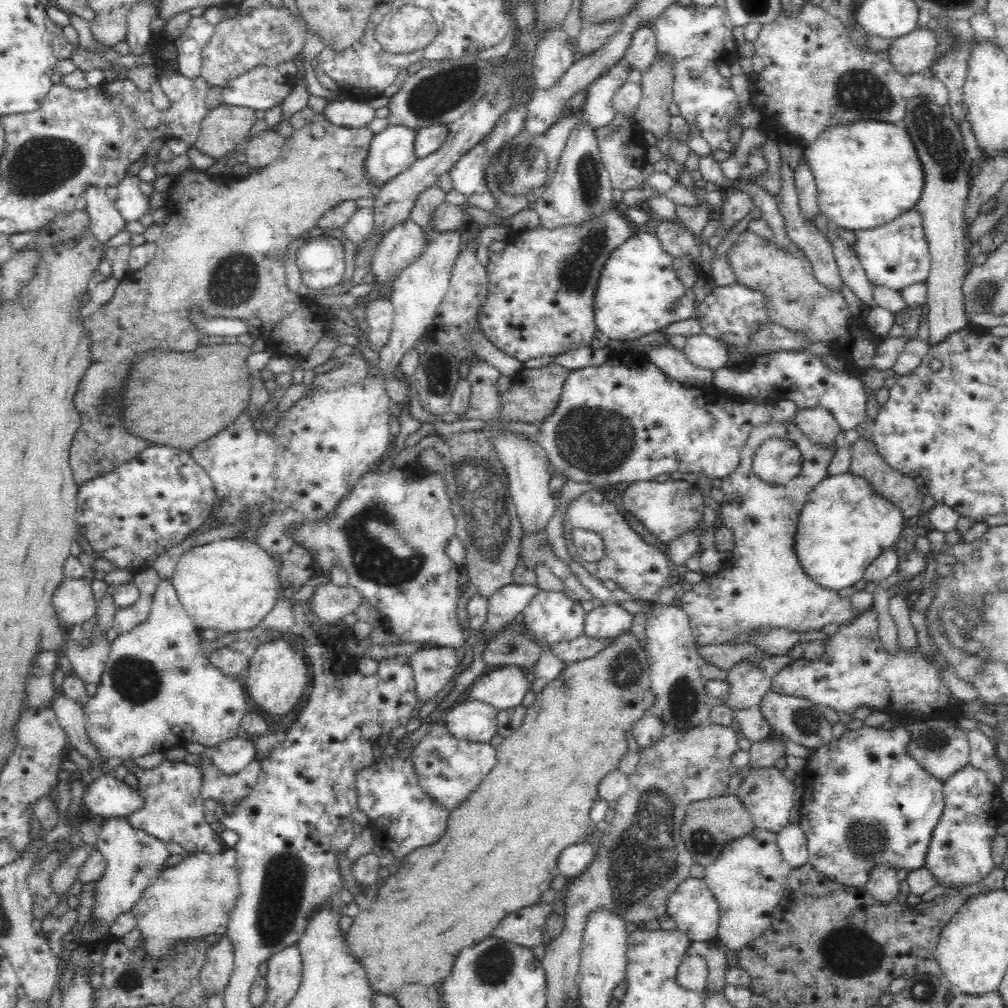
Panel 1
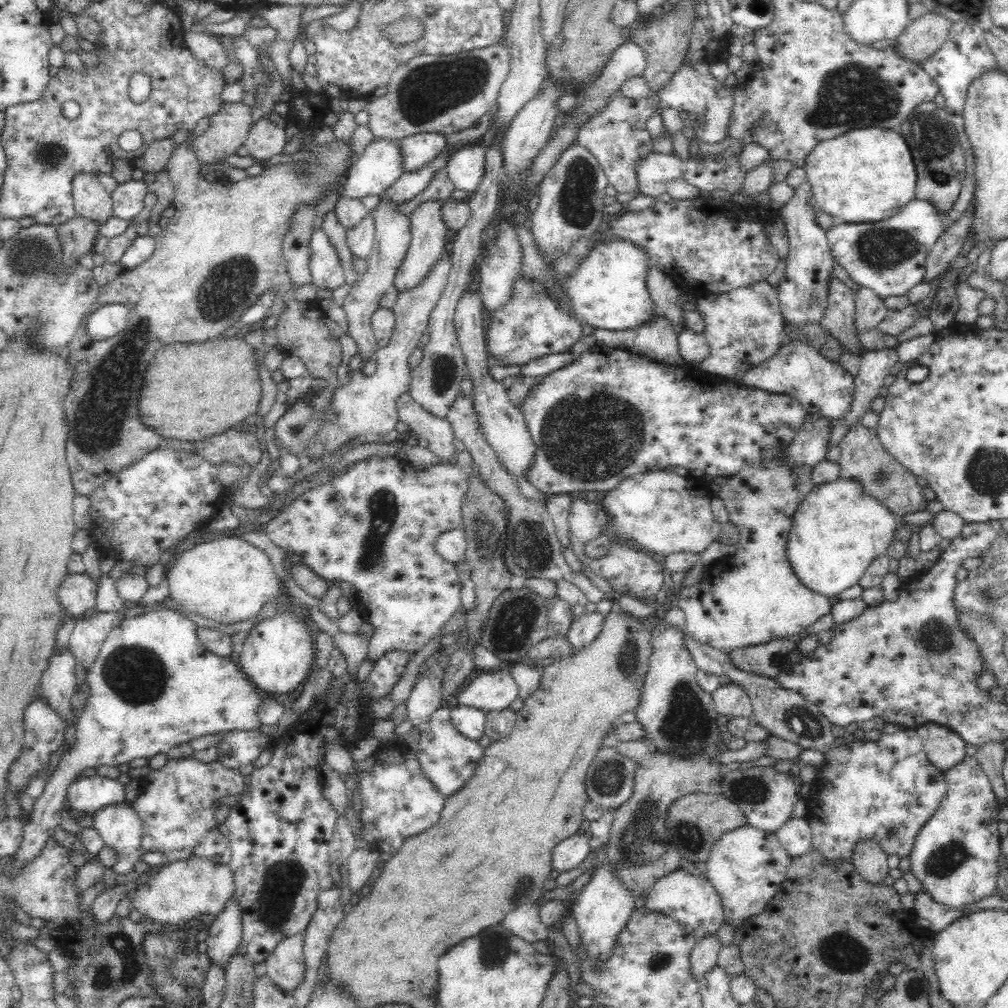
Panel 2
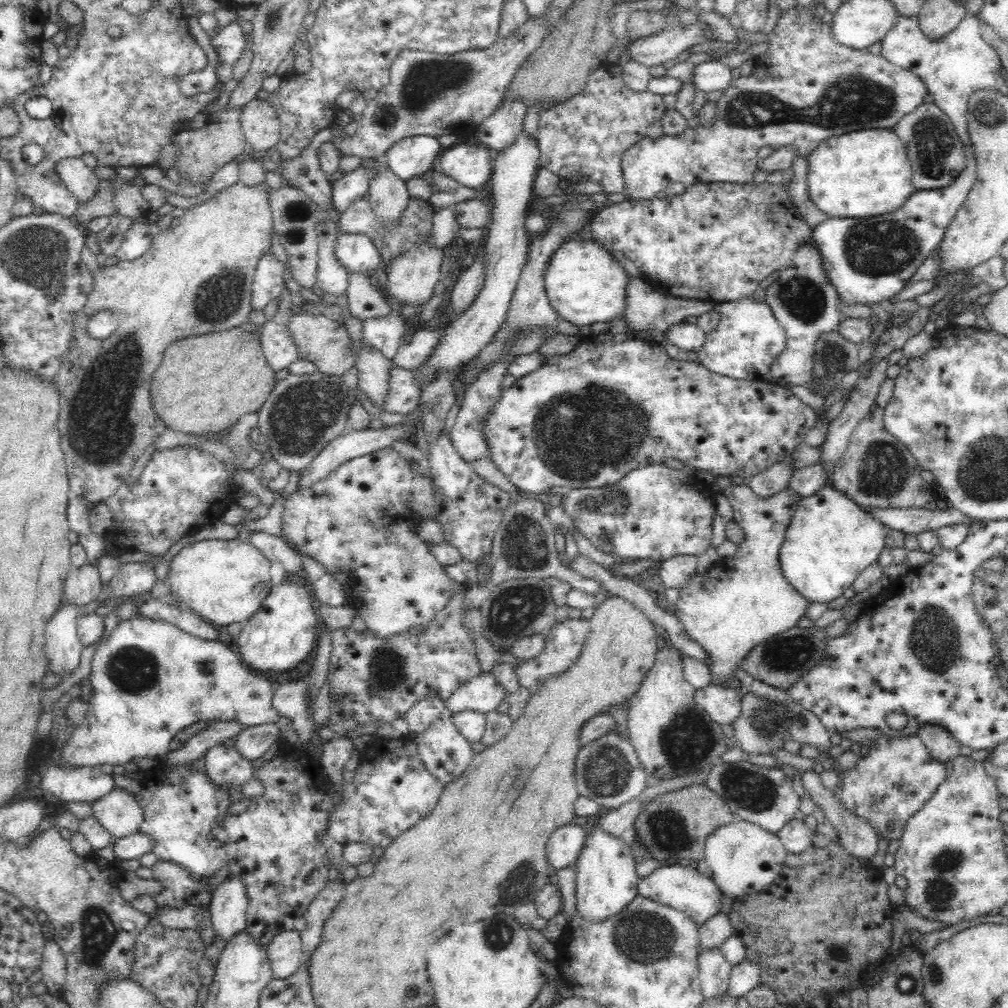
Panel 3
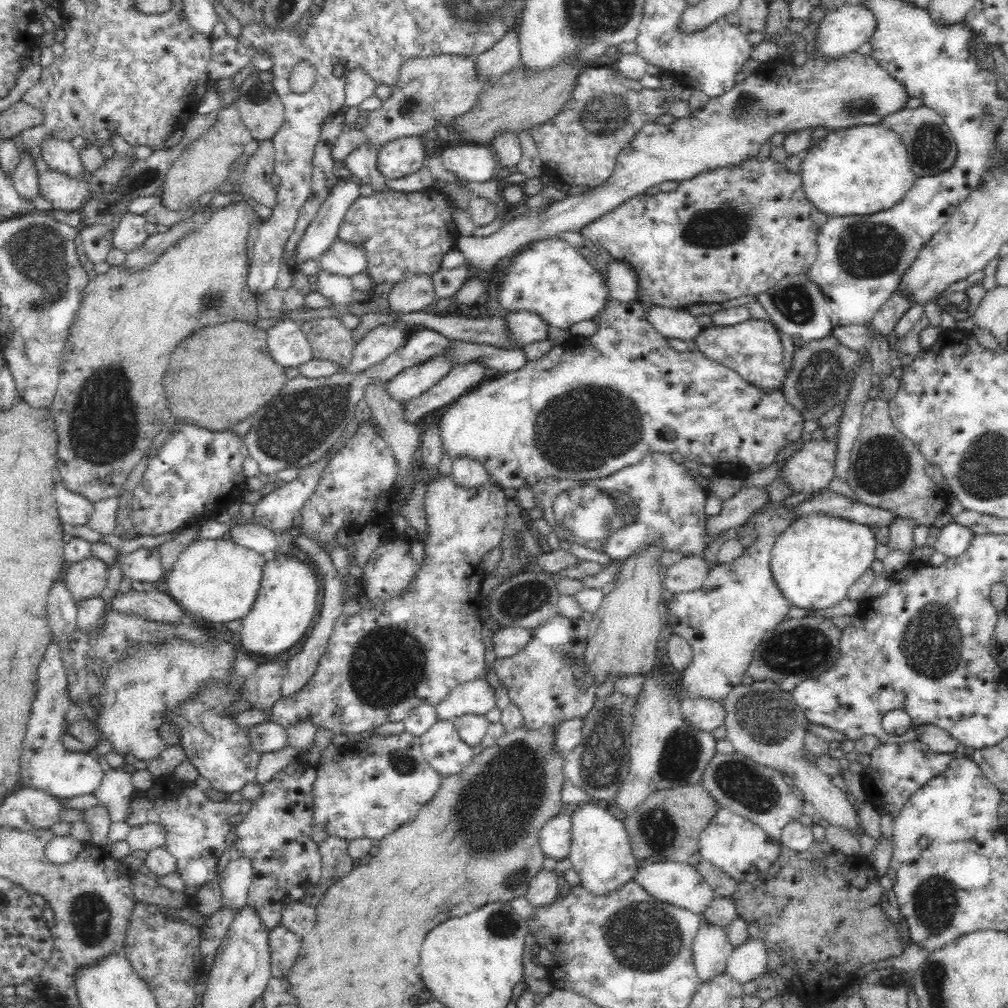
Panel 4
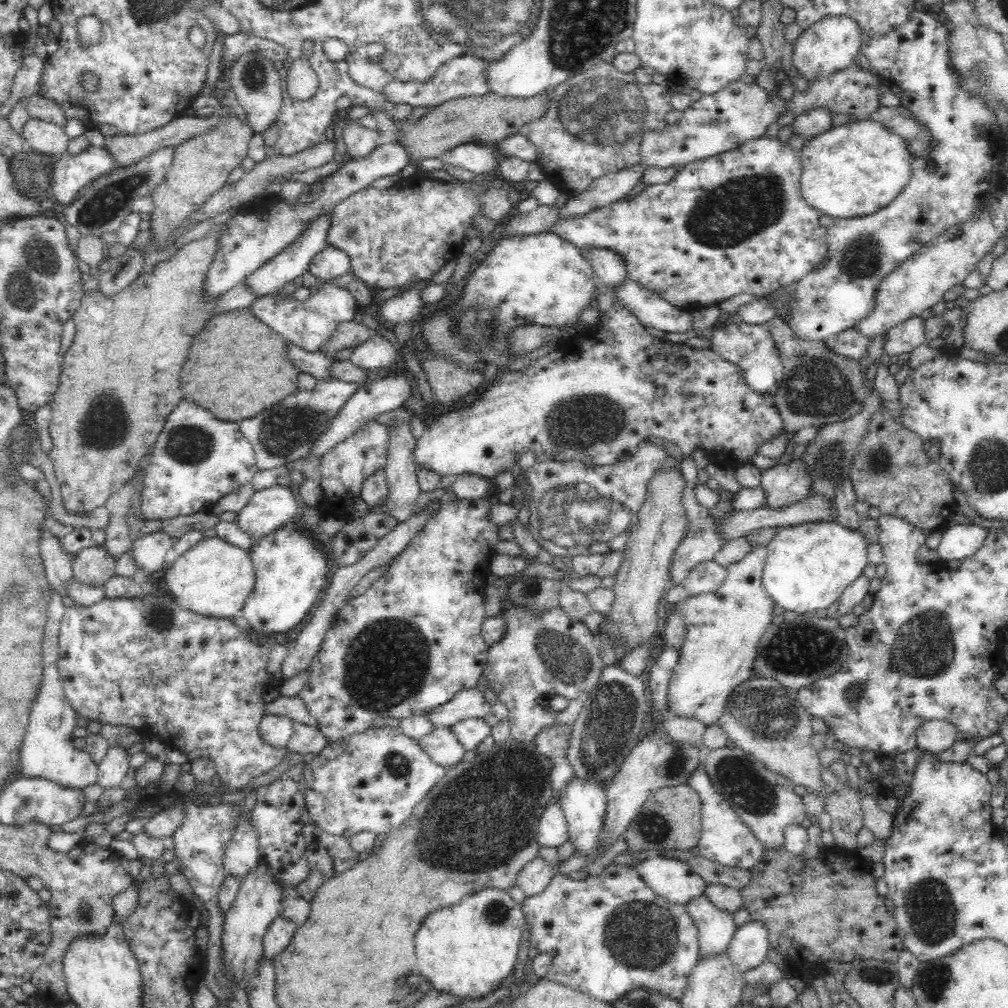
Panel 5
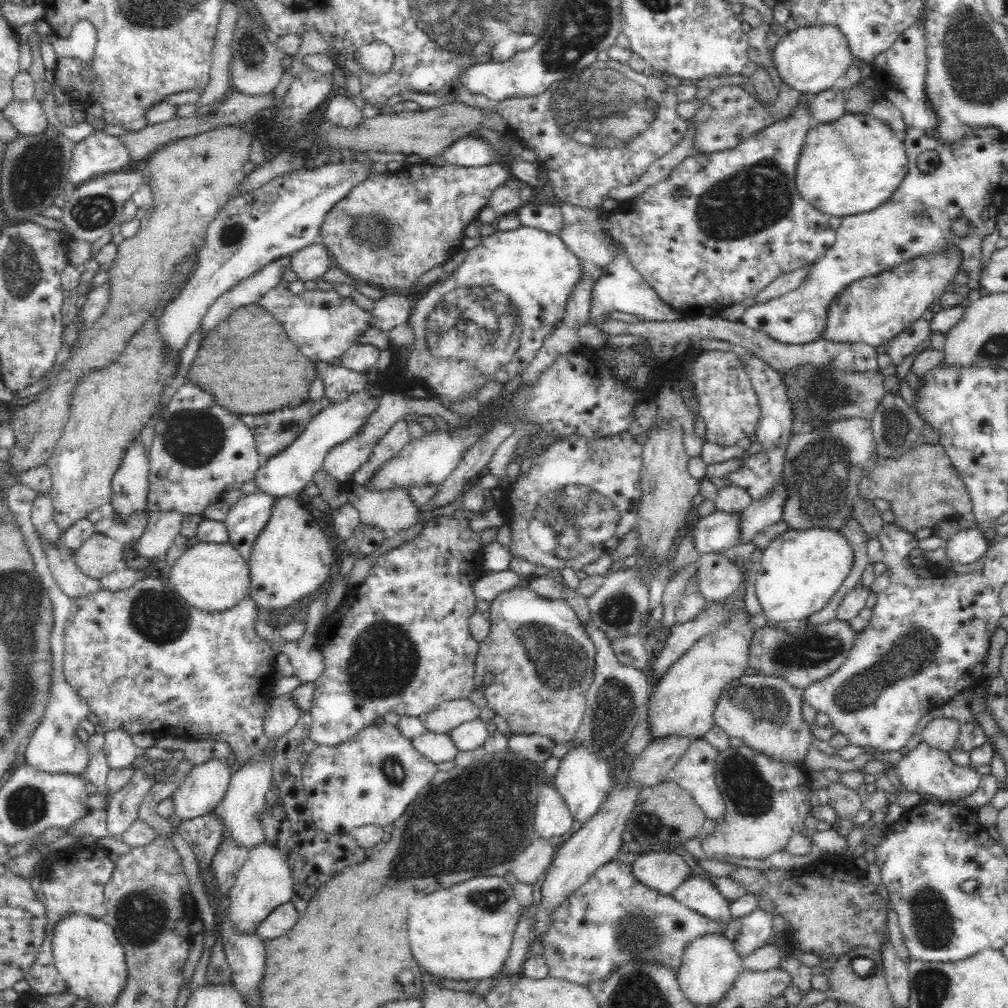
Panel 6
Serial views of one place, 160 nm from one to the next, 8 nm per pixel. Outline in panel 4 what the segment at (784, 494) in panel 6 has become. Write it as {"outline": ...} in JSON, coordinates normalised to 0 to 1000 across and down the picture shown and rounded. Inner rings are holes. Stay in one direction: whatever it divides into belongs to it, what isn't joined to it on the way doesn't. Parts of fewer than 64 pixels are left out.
{"outline":[[[829,435],[823,438],[817,436],[797,439],[784,453],[778,457],[772,475],[784,481],[788,490],[808,490],[819,485],[827,470],[827,454],[829,454]]]}

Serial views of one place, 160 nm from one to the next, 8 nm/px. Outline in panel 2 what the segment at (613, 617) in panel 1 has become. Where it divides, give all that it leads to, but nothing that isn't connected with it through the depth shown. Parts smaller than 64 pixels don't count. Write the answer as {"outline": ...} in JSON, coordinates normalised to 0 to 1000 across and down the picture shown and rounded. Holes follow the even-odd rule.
{"outline":[[[591,606],[587,608],[579,607],[578,610],[567,615],[563,627],[559,631],[566,640],[569,648],[576,647],[592,633],[591,629],[597,623],[597,617],[599,617],[599,610]]]}

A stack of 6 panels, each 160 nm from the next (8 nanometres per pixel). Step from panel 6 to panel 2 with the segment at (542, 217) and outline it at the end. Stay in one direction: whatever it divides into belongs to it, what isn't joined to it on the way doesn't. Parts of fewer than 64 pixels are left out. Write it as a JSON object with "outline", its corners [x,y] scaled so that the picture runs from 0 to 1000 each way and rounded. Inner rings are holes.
{"outline":[[[695,189],[684,197],[651,196],[643,206],[635,209],[617,207],[613,212],[601,214],[600,223],[603,223],[603,230],[609,236],[625,239],[635,245],[635,248],[639,247],[643,253],[643,264],[655,266],[665,274],[677,291],[719,291],[760,278],[773,260],[772,249],[760,230],[760,225],[772,214],[770,210],[757,207],[759,202],[761,198],[755,196],[744,206],[744,203],[732,202],[724,197],[711,197],[706,191]],[[744,207],[748,208],[749,214],[742,214]]]}

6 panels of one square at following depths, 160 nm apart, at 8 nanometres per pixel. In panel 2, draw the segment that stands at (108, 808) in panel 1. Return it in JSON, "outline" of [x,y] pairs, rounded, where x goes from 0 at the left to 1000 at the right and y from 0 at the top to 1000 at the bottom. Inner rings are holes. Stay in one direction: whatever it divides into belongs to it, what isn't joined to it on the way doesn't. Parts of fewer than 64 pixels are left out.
{"outline":[[[98,768],[92,771],[79,771],[66,783],[65,794],[69,802],[86,808],[107,798],[123,796],[123,773],[109,773]]]}

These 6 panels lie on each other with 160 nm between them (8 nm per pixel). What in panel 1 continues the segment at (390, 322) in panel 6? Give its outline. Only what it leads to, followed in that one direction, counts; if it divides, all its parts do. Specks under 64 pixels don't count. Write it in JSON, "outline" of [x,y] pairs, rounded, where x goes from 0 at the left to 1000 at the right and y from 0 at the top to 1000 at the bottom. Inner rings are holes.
{"outline":[[[434,183],[425,186],[420,191],[416,192],[413,202],[406,212],[406,217],[411,219],[415,225],[419,225],[423,243],[428,241],[436,232],[430,226],[428,218],[435,204],[440,202],[441,194],[442,191]]]}

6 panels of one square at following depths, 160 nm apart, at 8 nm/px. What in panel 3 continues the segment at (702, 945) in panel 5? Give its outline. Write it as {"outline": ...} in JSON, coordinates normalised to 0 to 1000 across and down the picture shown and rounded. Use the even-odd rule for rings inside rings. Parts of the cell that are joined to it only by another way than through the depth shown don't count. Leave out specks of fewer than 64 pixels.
{"outline":[[[714,939],[692,940],[692,966],[698,991],[720,987],[723,982],[723,970],[726,956]]]}

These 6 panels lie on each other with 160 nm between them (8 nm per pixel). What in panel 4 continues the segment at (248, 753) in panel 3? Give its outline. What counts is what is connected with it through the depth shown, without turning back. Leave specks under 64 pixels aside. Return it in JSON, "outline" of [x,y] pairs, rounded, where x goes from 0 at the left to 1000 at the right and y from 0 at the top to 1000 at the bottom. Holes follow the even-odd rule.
{"outline":[[[262,715],[246,722],[248,738],[258,747],[272,746],[285,739],[285,723],[274,715]]]}

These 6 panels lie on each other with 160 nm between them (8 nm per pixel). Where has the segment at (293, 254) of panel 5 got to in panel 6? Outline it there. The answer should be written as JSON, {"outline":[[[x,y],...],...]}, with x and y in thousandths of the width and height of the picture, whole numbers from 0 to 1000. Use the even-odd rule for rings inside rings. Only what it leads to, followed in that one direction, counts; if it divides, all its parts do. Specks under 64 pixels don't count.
{"outline":[[[287,253],[275,257],[219,292],[198,319],[198,325],[196,325],[199,334],[198,339],[205,334],[205,331],[213,323],[226,315],[232,308],[240,304],[257,301],[257,296],[280,278],[280,266],[286,264],[286,260],[288,260]]]}

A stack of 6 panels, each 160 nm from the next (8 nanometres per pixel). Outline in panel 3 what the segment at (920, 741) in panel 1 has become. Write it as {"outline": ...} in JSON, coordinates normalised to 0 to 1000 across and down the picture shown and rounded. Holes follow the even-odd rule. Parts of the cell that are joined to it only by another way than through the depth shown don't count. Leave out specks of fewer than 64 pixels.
{"outline":[[[915,719],[909,728],[915,733],[925,752],[939,757],[943,752],[952,749],[953,738],[942,725],[934,720]]]}

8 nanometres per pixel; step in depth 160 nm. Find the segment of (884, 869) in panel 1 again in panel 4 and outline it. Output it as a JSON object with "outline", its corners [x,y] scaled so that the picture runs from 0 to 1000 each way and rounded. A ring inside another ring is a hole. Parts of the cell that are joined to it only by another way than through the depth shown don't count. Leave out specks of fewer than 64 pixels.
{"outline":[[[748,676],[747,679],[729,681],[716,697],[719,706],[717,719],[721,724],[719,732],[727,738],[730,747],[784,770],[799,794],[807,798],[810,808],[822,813],[822,817],[836,819],[851,827],[852,831],[857,827],[851,823],[851,809],[839,788],[825,779],[824,771],[800,752],[798,731],[802,728],[804,716],[786,687],[776,685],[766,676]]]}

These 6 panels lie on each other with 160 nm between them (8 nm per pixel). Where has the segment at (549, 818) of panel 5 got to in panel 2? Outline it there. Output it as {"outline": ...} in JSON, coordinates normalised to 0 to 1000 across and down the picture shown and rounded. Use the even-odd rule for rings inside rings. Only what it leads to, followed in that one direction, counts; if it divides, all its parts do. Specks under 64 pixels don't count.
{"outline":[[[571,825],[554,835],[547,845],[548,861],[557,866],[571,861],[586,844],[584,834],[585,831]]]}

